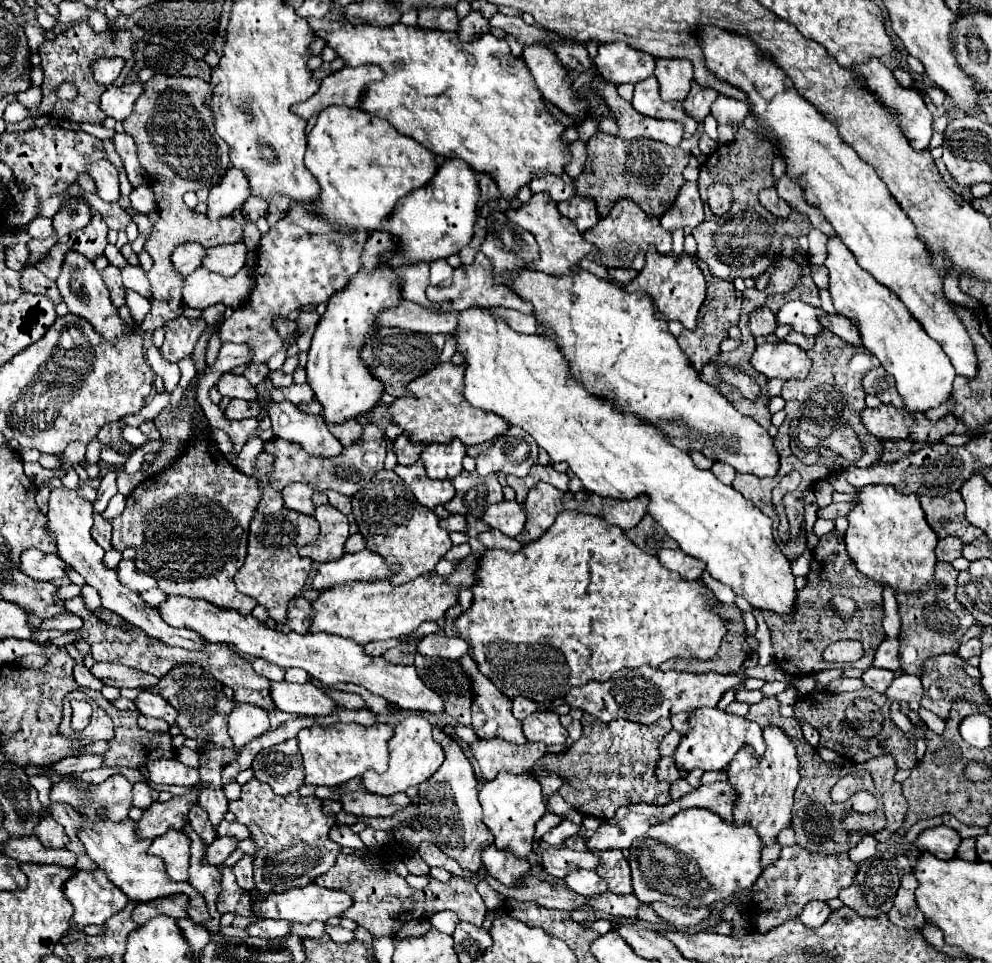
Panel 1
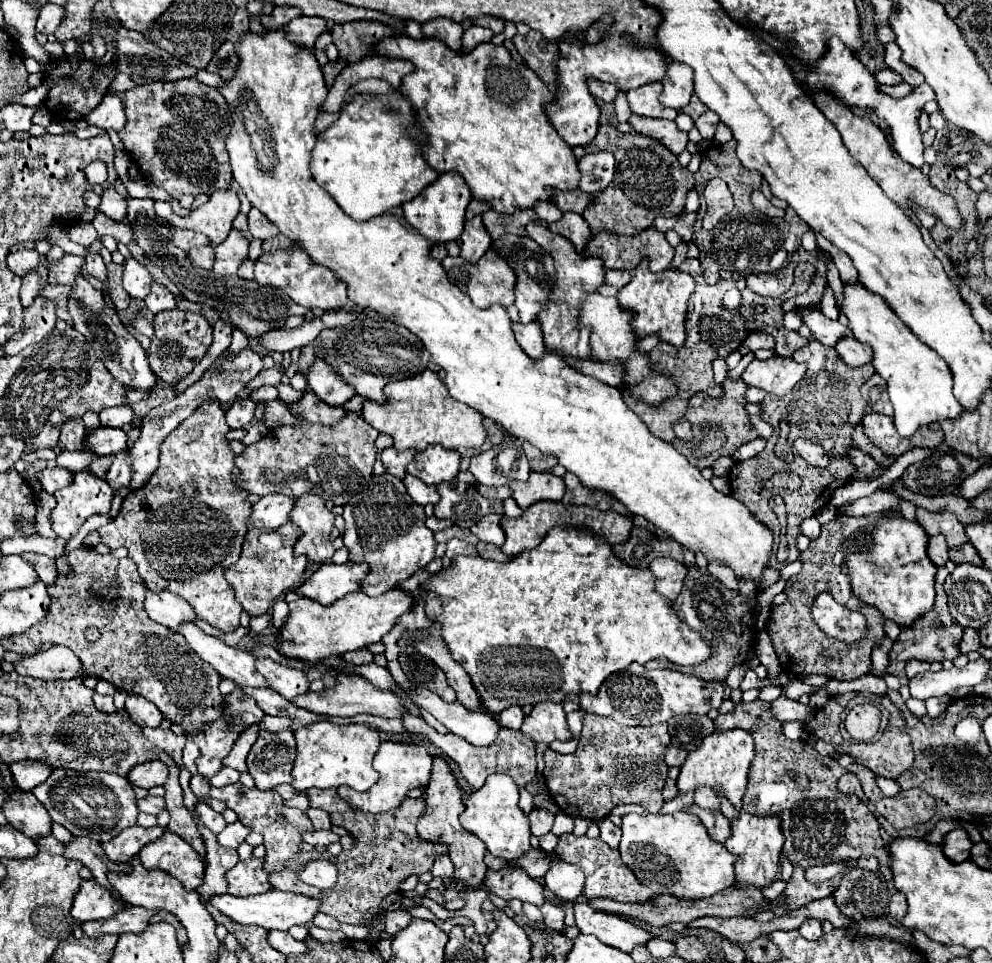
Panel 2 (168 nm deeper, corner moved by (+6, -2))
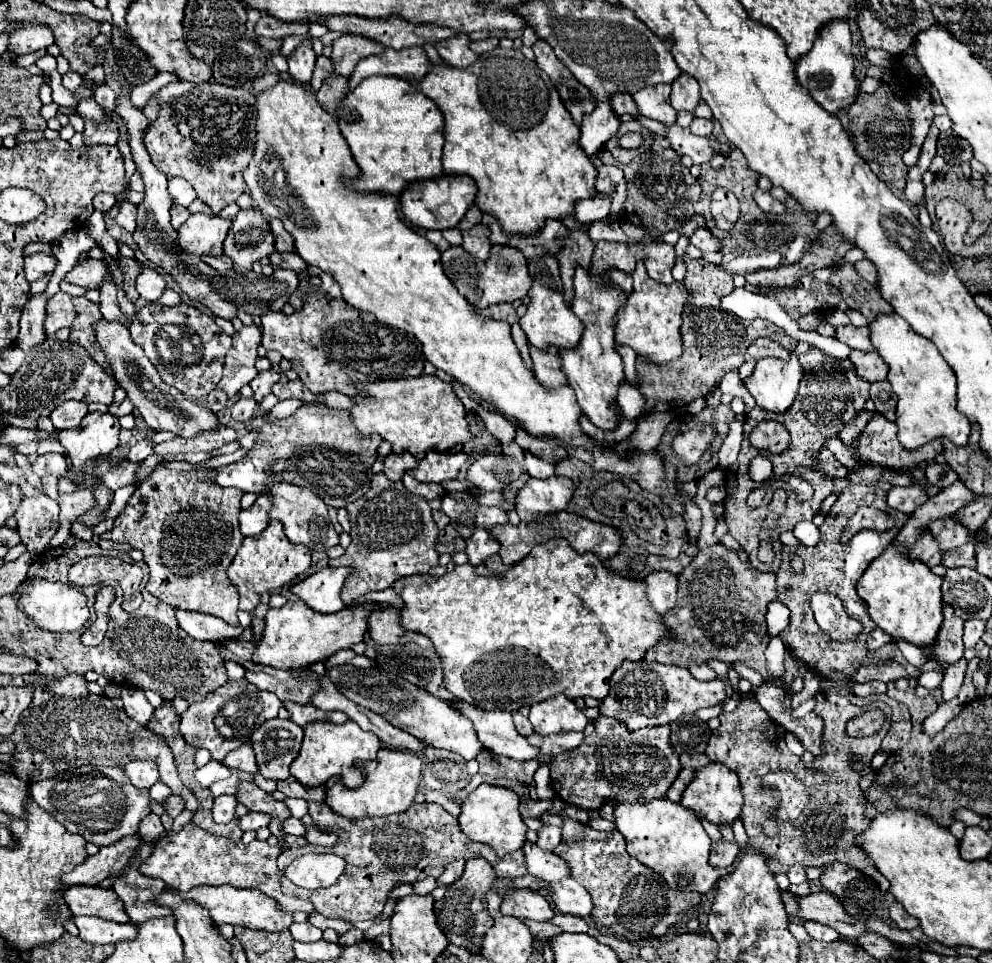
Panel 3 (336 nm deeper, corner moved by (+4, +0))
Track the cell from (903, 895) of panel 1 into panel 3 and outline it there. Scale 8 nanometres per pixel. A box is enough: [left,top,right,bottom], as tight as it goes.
[891,901,919,929]

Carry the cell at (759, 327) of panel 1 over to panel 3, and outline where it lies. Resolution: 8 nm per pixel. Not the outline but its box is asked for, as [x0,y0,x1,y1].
[745,337,791,361]

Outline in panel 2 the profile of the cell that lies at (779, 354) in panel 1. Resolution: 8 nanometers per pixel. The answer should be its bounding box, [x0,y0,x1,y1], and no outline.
[741,357,805,395]

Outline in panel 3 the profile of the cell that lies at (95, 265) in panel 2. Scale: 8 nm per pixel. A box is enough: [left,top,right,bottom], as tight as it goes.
[99,273,127,323]

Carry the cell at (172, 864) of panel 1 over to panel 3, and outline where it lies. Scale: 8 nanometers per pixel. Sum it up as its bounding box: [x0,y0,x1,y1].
[139,823,315,913]

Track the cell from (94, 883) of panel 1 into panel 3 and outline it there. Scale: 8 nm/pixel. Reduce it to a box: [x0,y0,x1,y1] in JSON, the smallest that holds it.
[65,885,129,923]

